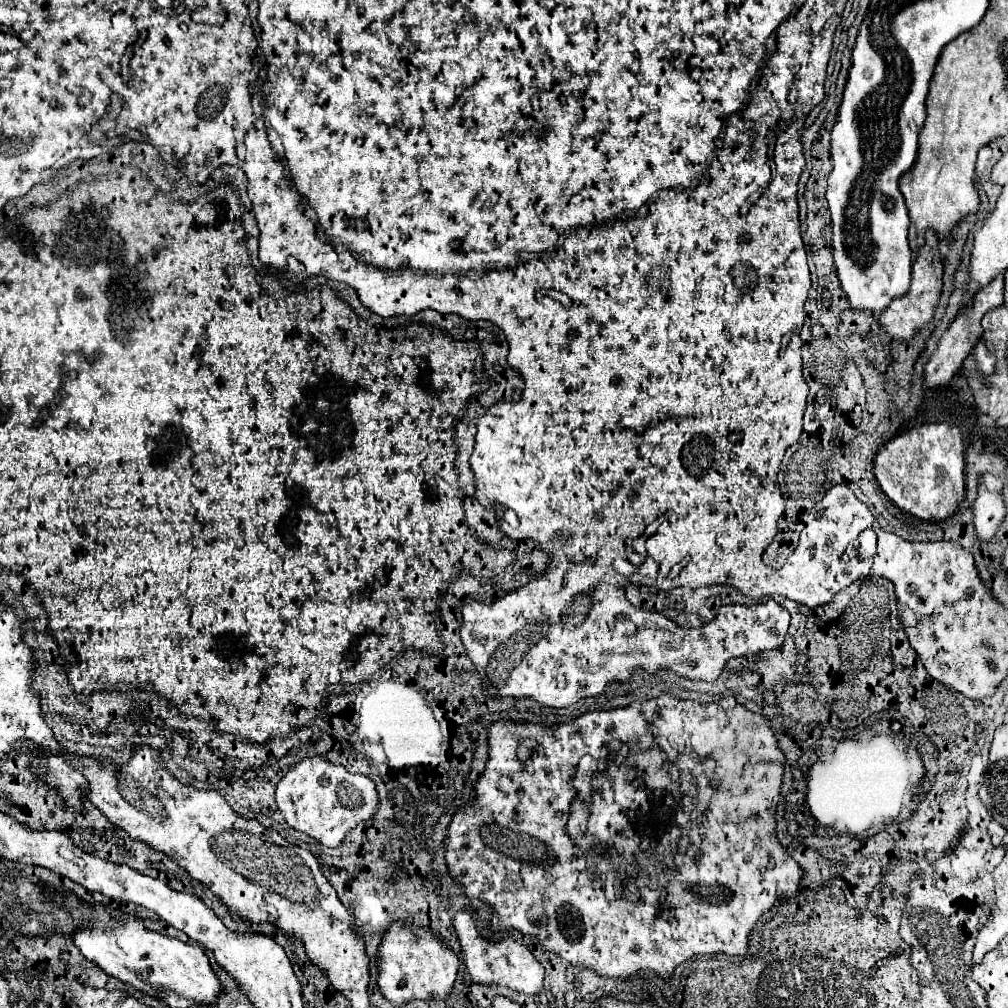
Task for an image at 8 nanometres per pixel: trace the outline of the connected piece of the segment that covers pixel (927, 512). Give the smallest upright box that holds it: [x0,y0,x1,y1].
[874,423,964,521]

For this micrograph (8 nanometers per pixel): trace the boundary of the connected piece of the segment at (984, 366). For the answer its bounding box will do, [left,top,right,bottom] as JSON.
[970,339,996,375]

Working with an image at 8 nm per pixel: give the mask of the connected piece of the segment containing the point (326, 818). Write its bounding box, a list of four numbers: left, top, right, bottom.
[276,755,378,847]

